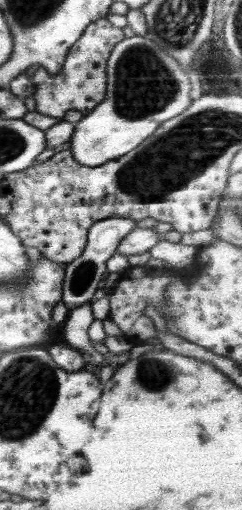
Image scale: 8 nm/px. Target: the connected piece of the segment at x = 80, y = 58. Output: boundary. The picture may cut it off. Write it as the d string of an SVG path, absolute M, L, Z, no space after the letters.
M106 18L96 20L82 32L82 38L70 49L57 74L47 72L42 66L33 76L34 99L40 113L63 119L67 110L79 110L84 115L103 102L107 88L107 63L113 48L123 41L121 28L113 26Z

